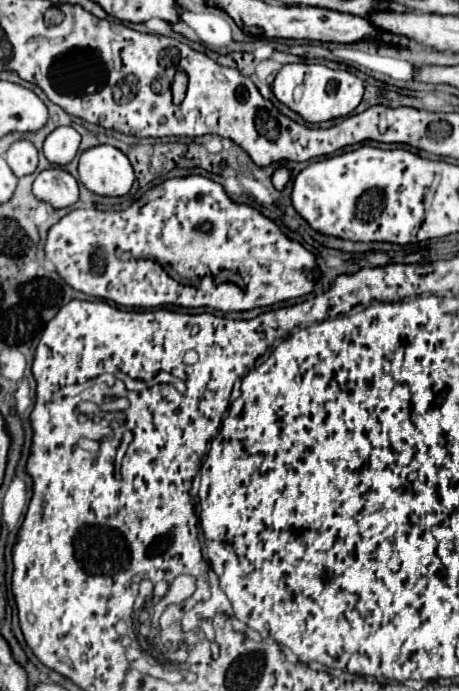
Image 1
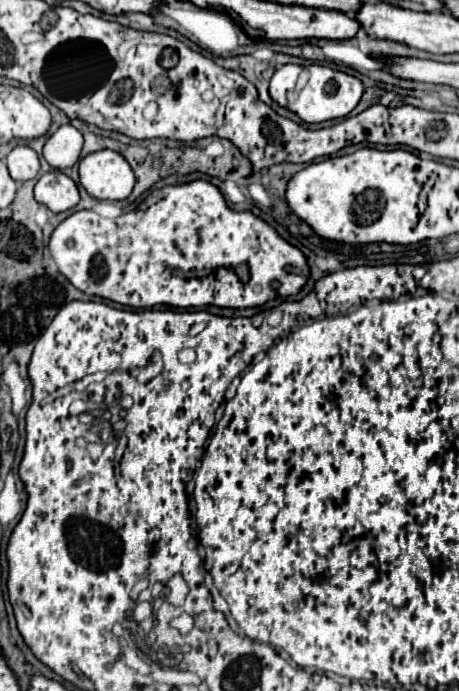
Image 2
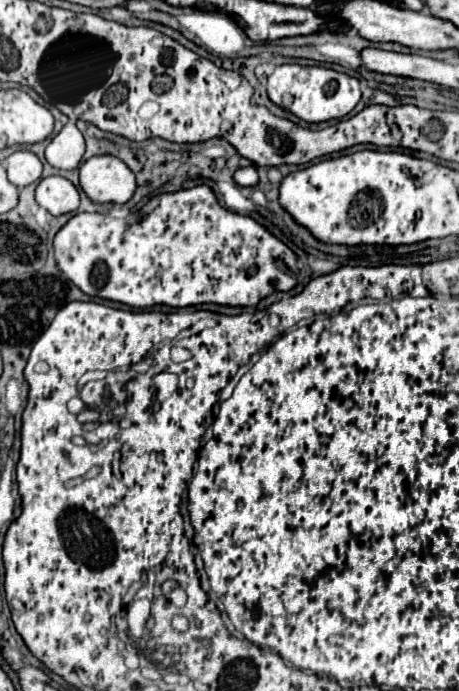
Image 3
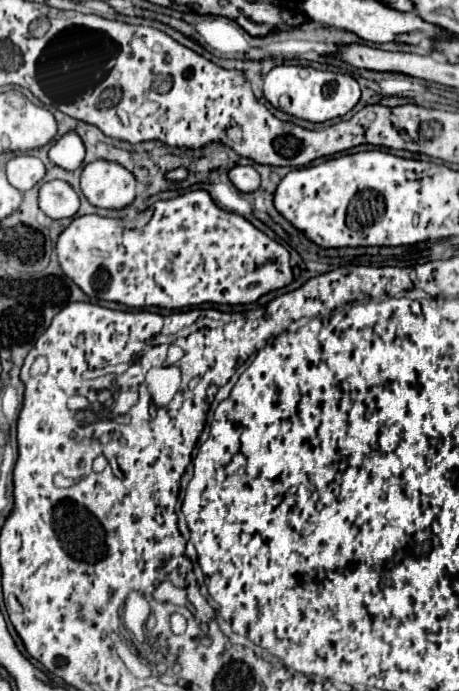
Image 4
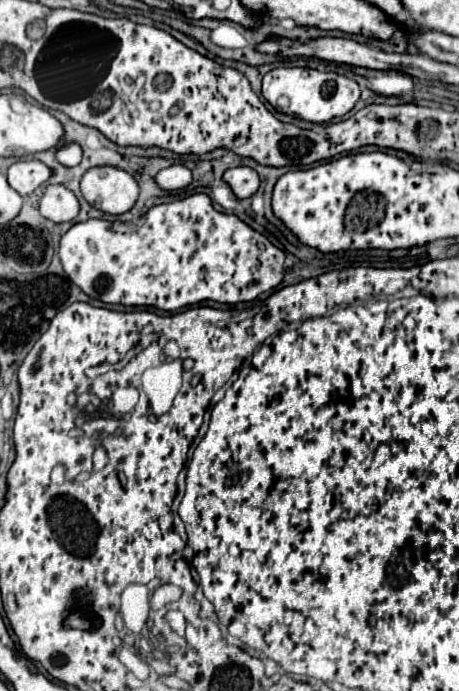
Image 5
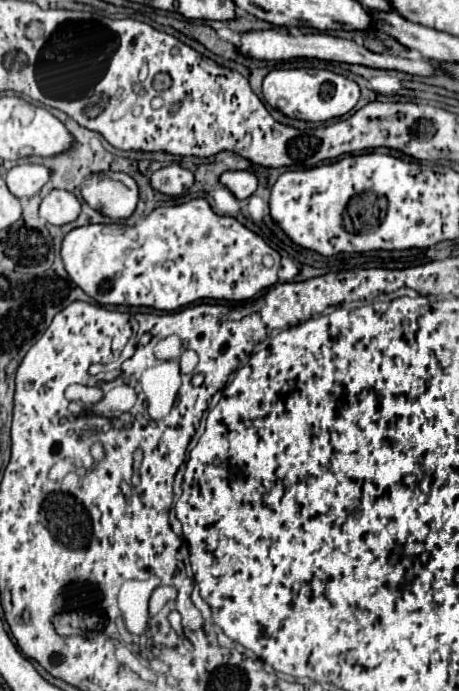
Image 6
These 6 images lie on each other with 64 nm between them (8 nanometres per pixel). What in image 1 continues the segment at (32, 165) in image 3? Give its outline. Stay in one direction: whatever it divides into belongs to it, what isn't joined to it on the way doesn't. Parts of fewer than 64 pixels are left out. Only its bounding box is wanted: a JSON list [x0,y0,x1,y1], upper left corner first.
[4,140,38,178]

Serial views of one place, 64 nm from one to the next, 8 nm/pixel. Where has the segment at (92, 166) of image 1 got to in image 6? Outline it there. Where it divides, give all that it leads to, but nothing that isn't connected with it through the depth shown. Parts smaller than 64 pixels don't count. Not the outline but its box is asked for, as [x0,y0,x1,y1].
[82,172,138,218]

